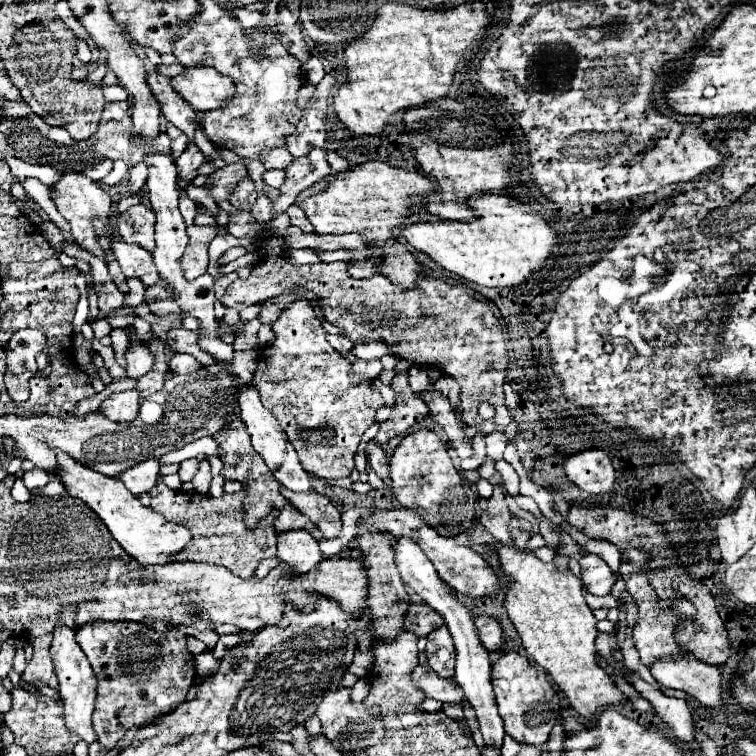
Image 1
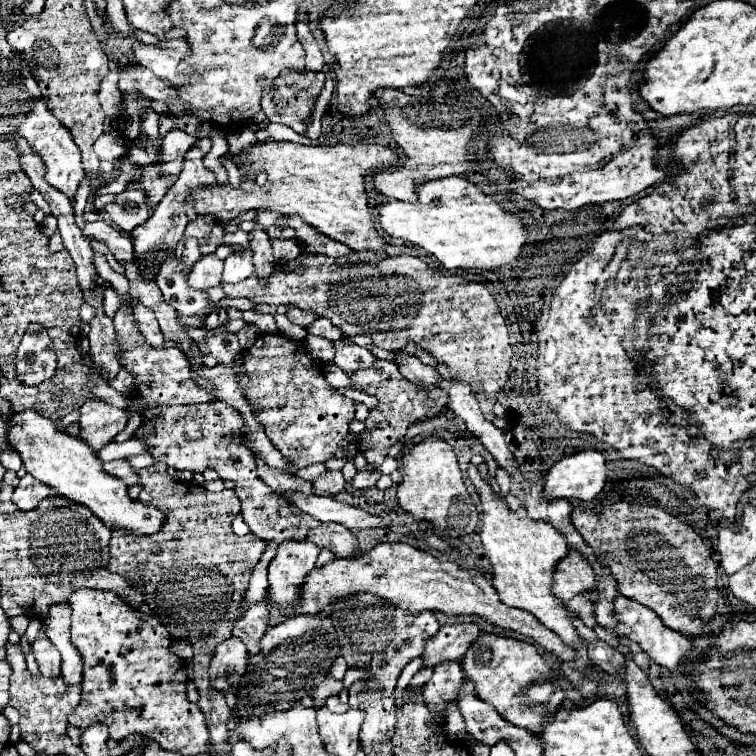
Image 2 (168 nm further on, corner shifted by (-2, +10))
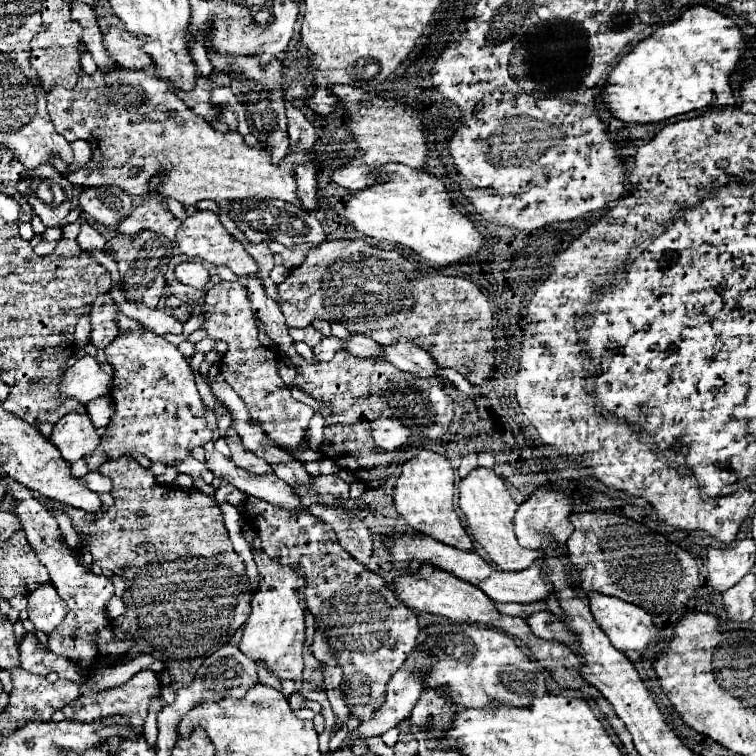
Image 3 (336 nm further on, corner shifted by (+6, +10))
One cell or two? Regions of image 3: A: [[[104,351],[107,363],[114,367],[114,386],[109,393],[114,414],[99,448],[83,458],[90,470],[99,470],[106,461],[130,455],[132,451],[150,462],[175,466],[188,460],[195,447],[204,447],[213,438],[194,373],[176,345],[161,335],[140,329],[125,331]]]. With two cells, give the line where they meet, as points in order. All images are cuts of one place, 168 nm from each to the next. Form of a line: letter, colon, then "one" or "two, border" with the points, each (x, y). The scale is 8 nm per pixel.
A: one

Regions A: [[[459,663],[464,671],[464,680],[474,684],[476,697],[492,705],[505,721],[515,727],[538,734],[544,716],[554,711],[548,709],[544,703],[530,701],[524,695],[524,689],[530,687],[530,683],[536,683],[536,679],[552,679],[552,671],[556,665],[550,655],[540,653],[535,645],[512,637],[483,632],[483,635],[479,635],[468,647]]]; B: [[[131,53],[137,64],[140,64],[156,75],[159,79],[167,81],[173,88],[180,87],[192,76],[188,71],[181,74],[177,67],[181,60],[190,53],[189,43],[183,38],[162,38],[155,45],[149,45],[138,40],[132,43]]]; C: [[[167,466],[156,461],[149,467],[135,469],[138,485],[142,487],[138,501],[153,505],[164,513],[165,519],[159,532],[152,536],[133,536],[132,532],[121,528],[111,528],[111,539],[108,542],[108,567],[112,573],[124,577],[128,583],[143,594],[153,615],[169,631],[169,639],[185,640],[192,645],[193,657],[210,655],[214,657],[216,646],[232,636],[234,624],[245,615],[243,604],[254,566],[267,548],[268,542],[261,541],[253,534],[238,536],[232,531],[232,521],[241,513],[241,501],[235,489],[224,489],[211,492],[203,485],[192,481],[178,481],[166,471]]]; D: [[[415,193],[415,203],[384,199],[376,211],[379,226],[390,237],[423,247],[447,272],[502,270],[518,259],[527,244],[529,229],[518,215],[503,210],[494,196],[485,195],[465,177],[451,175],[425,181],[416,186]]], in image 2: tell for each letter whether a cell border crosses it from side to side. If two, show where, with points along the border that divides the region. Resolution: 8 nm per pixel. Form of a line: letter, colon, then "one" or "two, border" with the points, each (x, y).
A: one
B: one
C: one
D: one

